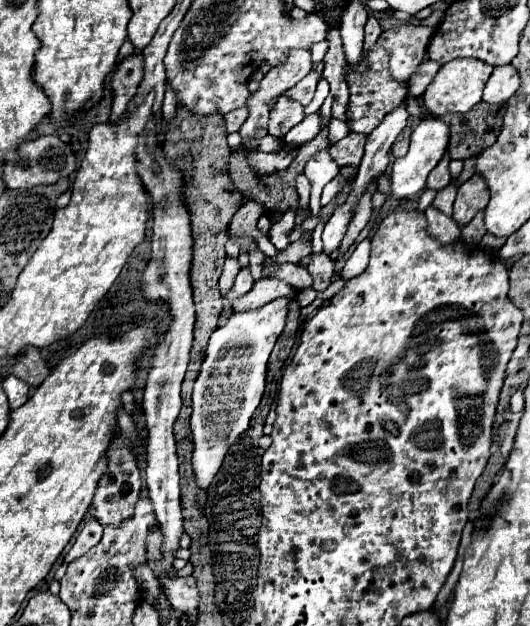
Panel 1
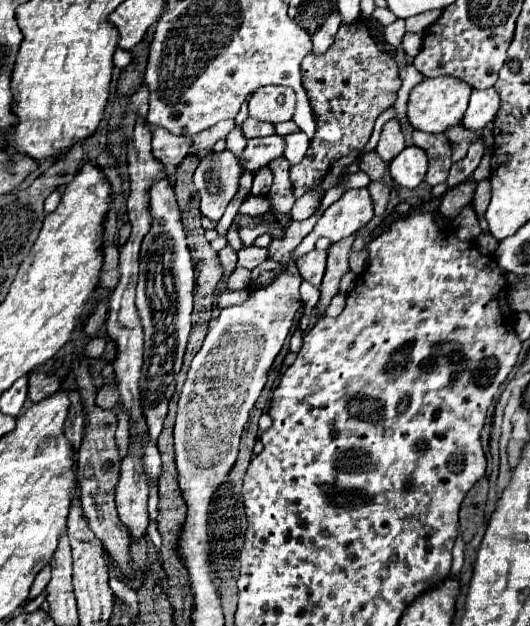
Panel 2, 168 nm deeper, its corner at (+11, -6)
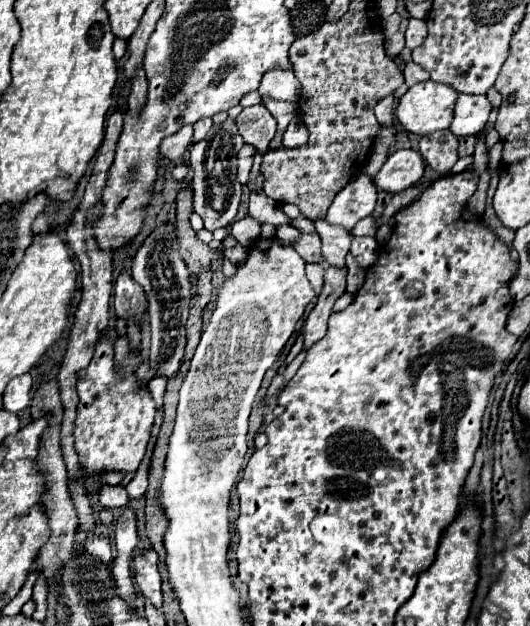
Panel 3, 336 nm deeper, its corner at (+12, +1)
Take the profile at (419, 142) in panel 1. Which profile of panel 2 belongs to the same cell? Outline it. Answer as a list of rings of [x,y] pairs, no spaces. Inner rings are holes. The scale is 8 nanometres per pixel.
[[[417,145],[405,147],[403,153],[389,163],[391,179],[407,189],[419,187],[421,181],[425,179],[425,173],[427,173],[427,153]]]

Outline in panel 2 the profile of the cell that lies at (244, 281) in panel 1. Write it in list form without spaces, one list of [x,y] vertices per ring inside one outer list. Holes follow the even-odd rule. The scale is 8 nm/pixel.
[[[235,267],[235,271],[231,273],[231,277],[227,279],[227,291],[241,291],[247,289],[249,285],[249,269],[245,267]]]

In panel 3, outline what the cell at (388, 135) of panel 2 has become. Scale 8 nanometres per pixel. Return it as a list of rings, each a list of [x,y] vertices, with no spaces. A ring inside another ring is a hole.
[[[386,96],[382,98],[376,106],[374,106],[376,118],[382,126],[392,126],[392,118],[394,118],[394,96]]]

